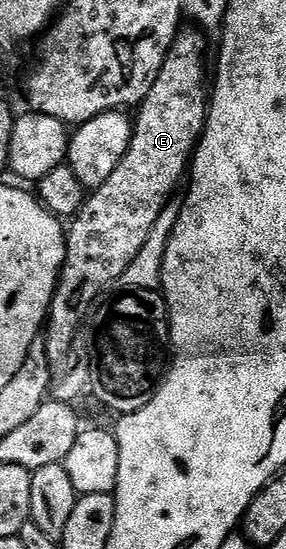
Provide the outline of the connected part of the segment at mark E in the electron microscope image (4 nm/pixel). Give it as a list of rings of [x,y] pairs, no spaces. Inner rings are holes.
[[[182,29],[176,34],[176,40],[168,51],[166,61],[150,93],[141,101],[135,112],[132,140],[122,161],[118,161],[118,169],[110,173],[110,181],[106,181],[106,185],[95,188],[85,198],[80,212],[72,216],[67,224],[64,268],[60,271],[60,279],[56,283],[50,314],[46,320],[45,343],[53,372],[63,372],[69,366],[67,365],[68,358],[72,355],[72,346],[75,345],[76,334],[80,331],[80,315],[93,310],[94,304],[105,294],[103,291],[111,283],[119,284],[130,261],[134,261],[134,257],[138,257],[138,253],[142,250],[142,245],[146,245],[146,237],[150,237],[150,229],[154,229],[154,221],[158,221],[164,206],[175,196],[172,194],[175,193],[180,178],[182,178],[181,183],[185,178],[184,170],[187,167],[189,170],[193,162],[196,144],[200,142],[204,133],[204,121],[210,114],[210,95],[206,90],[206,83],[204,87],[204,38],[206,35],[203,30],[191,30]]]

